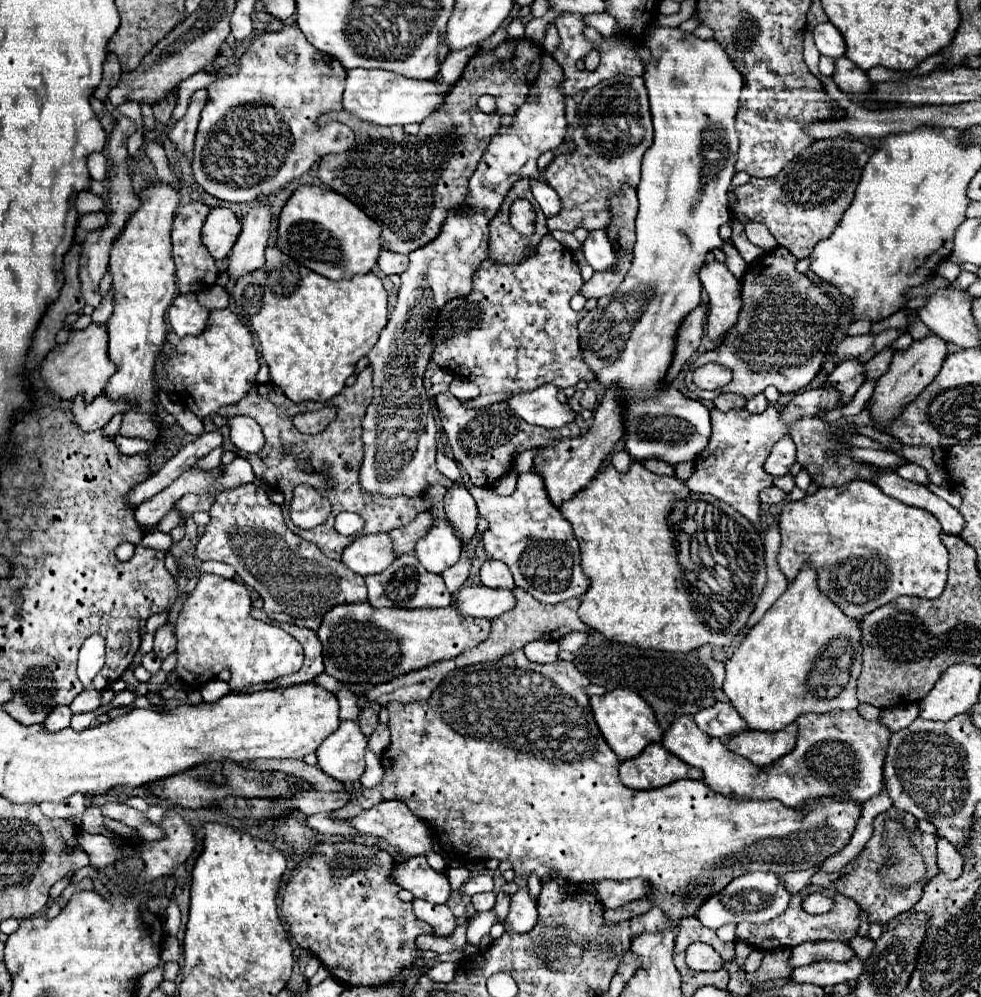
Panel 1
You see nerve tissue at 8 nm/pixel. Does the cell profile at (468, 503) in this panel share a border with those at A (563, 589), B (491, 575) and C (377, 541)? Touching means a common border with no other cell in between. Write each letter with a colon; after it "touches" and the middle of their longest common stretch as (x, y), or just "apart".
A: touches (474, 500)
B: apart
C: apart

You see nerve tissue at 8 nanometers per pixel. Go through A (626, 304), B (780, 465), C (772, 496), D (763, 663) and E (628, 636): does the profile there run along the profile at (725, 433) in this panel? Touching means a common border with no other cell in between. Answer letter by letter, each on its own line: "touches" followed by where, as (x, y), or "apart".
A: touches (709, 437)
B: touches (769, 455)
C: touches (761, 491)
D: apart
E: touches (742, 515)

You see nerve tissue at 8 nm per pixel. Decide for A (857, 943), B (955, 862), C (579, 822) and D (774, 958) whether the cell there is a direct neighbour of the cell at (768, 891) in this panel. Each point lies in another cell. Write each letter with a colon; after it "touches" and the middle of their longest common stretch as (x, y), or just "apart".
A: apart
B: apart
C: touches (732, 880)
D: apart

